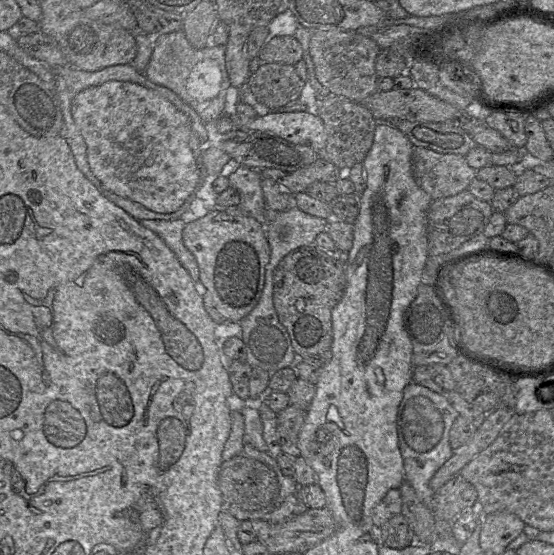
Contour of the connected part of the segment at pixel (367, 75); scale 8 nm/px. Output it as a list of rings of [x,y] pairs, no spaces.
[[[317,30],[309,44],[316,77],[326,93],[343,96],[356,103],[377,91],[375,61],[380,50],[374,40],[355,30]]]

